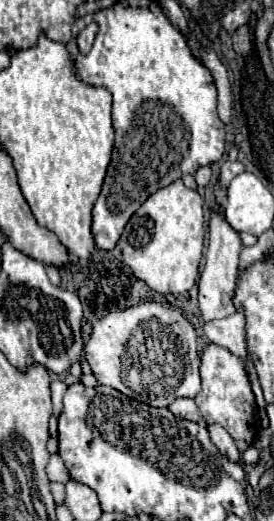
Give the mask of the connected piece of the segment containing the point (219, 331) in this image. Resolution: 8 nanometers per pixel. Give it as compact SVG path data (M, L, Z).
M241 311L227 319L211 321L205 323L205 333L211 343L217 343L237 355L245 363L245 371L249 377L249 367L247 367L247 343L245 343L245 317Z

